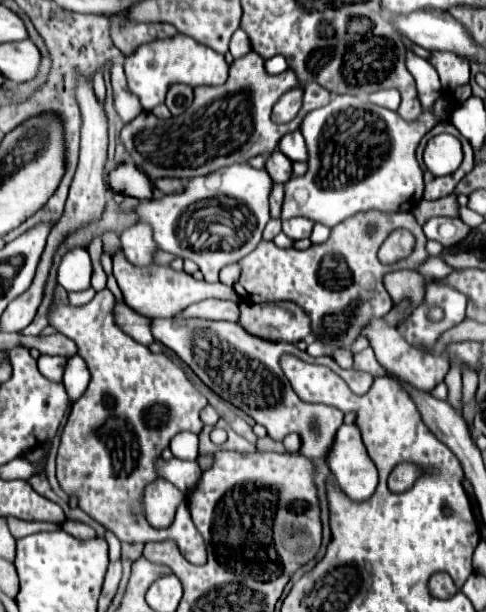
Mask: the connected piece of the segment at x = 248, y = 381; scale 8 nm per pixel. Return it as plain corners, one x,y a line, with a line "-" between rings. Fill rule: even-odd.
155,318
151,320
151,330
153,330
153,336
155,340
163,342
167,348
171,348
215,394
219,394
223,400
231,402
233,406
237,406
239,410
243,410
245,414
249,414
257,424
265,426
267,428
267,434
273,438
273,440
283,440
287,434
291,432
297,432
301,436
301,448
299,452
311,460
325,460
333,442
335,442
335,434
339,430
339,426
343,424
343,412
333,408
333,406
325,406
325,404
307,404
303,402
301,398
297,398
297,394
293,392
289,380
283,376
281,372
281,366
279,366
279,360
281,360
281,352
283,354
293,354
309,364
323,364
323,366
329,366
333,372
337,372
343,380
349,380
349,388
351,392
355,394
365,394
369,388
371,388
371,382
373,382
373,376
367,374
367,372
359,372
359,370
343,370
331,356
319,356
319,358
313,358
309,356
307,352
301,352
295,344
285,344
285,342
267,342
267,340
259,340
251,334
247,334
239,324
233,324
233,322
213,322
213,320
185,320
185,318
-
309,420
317,420
319,424
319,430
313,432
309,428

